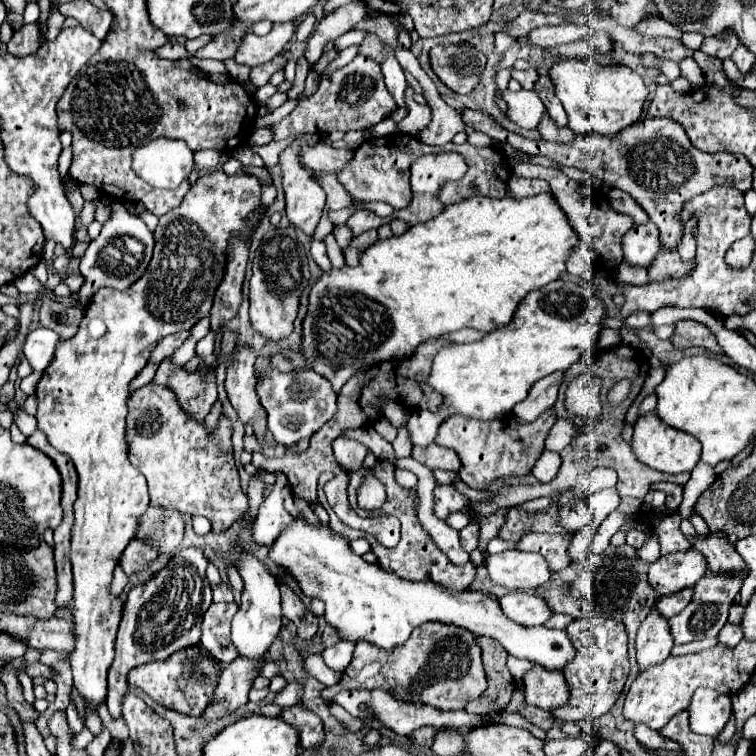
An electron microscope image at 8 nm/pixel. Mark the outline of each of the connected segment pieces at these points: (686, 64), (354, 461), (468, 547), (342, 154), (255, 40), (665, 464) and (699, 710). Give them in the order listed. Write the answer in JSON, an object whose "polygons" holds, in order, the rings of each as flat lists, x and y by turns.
{"polygons":[[[684,58,680,62,680,70,682,70,682,76,690,82,692,88,700,88,700,86,706,84,704,74,700,72,700,66,694,62,694,58]],[[336,438,332,448,338,464,344,466,348,472,360,470,364,464,364,458,368,456,368,448,358,440,350,440,350,438]],[[470,524,470,526,462,528,462,530,458,532,458,536,460,536,462,548,464,548,468,554,470,554,472,550,476,550,476,546,478,546,478,526,476,526,476,524]],[[304,146,300,150,300,162,304,162,306,168,310,170,324,170,330,174,336,174,346,162,352,160,352,150,336,150,332,146]],[[294,22,274,24,272,32,262,38,258,38,256,34,248,34,238,50,236,64,256,68,256,66,272,60,276,54,282,52,282,48,292,38,292,34,294,34]],[[650,412,642,418,638,418,634,424,632,452,634,452,636,460,640,460,642,464,646,464,654,470,660,470,666,474,680,474,680,472,690,472,698,464,700,442,686,432,678,432,678,430,666,426,660,418,656,418,654,412]],[[698,688,692,696,692,704,688,706,690,728,696,734,708,734,718,738,724,724,728,722,732,712,730,696,720,692,712,692,708,688]]]}

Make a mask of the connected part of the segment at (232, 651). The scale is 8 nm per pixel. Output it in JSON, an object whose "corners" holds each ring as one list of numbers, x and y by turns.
{"corners":[[210,604,202,624,202,646,222,664,238,658,236,646,230,640,230,620,236,614,236,604]]}

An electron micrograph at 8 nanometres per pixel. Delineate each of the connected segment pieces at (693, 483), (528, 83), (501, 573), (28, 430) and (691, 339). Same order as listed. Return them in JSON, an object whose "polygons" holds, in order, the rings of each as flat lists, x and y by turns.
{"polygons":[[[700,462,700,464,692,470,690,480,684,484,684,500,682,500,680,508,678,508,678,514,680,514,682,518,690,518,690,516,692,516,692,506,694,506,694,502,698,500,698,496,700,496,706,488,710,488,710,484,712,484,714,480,716,480,716,472,714,472,714,468,712,468,710,464]],[[512,68,512,77,516,79,524,90,533,90,534,84,539,77,535,69,517,70]],[[504,550,486,558,486,568,494,584,510,590,538,588,550,580,550,568,542,556,532,552]],[[18,410,18,412,14,414,14,422,16,422,16,426,20,428,20,432,22,432,24,436,30,436,30,434,36,430,36,418,34,418,34,416,28,416,28,414,22,412,22,410]],[[694,320,676,322,676,330,670,340,672,340,674,348,678,348,678,350,684,350,688,346,702,346,714,354,722,354,722,348,716,342,716,336,704,324,694,322]]]}

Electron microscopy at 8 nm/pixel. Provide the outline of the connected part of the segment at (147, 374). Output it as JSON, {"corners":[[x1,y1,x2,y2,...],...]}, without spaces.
{"corners":[[148,364,148,366,144,366,144,370,132,380,132,384,130,384,130,392,134,392,134,390,138,390,138,388,142,388,144,384,148,384,152,378,154,378,154,372,156,372,156,364]]}

